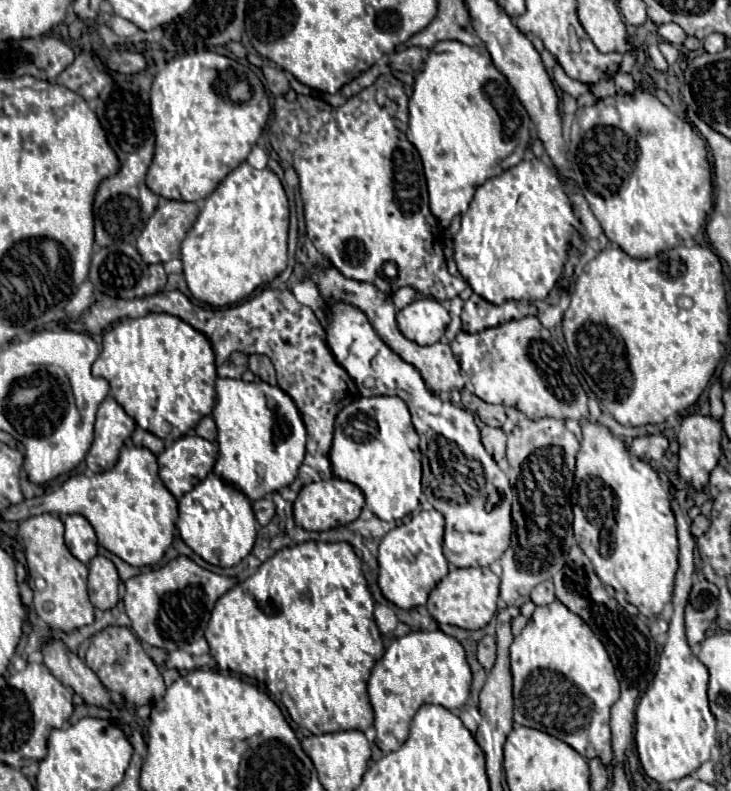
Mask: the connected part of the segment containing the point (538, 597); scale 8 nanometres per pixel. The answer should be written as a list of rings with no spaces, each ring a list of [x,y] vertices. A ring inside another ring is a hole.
[[[543,582],[539,586],[533,588],[531,592],[531,600],[537,604],[537,606],[543,606],[543,604],[549,604],[555,600],[555,590],[553,590],[553,582]]]

